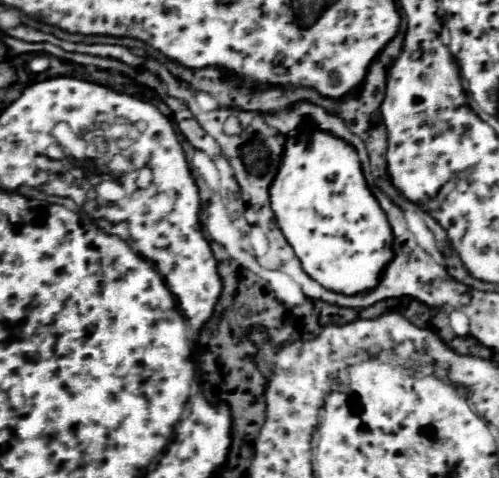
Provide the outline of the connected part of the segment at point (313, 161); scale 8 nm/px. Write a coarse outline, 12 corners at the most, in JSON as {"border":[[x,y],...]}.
{"border":[[286,142],[276,222],[326,290],[368,292],[394,236],[350,144]]}

